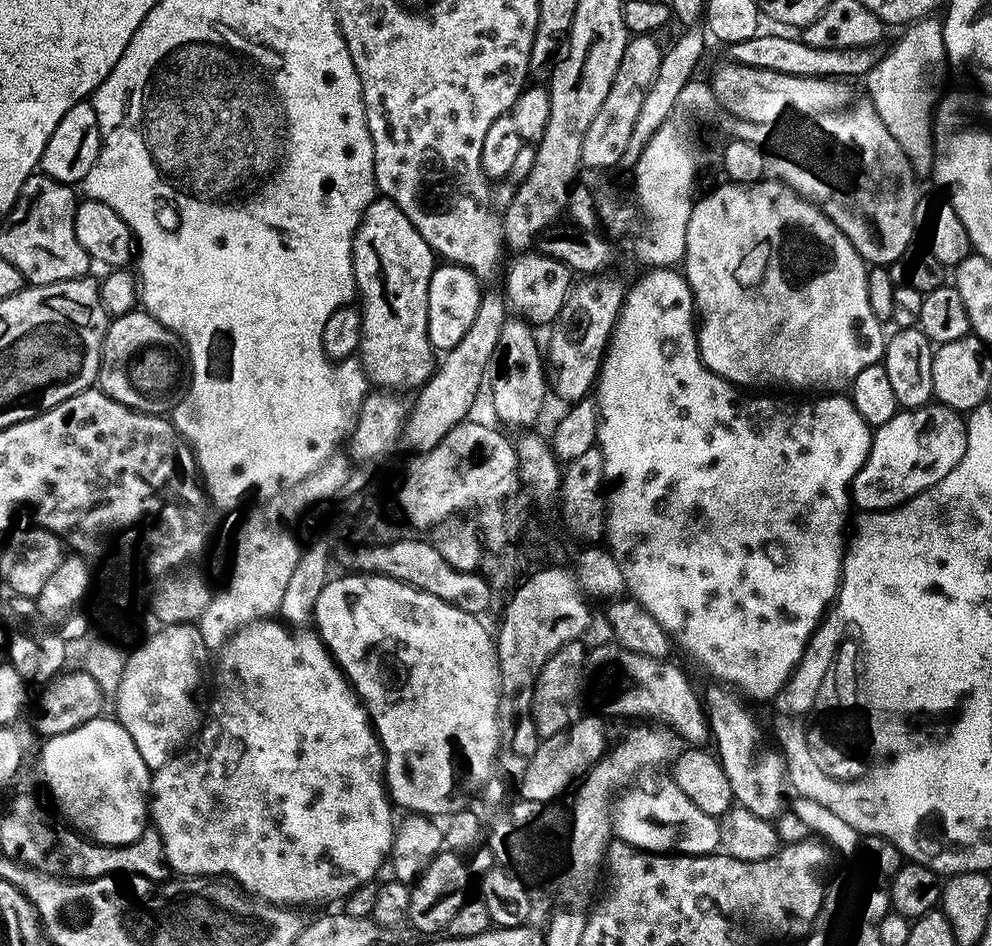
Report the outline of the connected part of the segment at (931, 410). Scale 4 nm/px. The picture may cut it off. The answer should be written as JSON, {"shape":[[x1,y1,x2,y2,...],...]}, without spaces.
{"shape":[[931,402,922,408,897,411,872,434,870,454,859,479,876,491,876,500,884,510,900,510,911,500,940,488,964,463,968,430,966,420,953,408]]}

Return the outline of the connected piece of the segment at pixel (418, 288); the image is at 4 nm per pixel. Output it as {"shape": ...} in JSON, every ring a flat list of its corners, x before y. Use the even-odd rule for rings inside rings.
{"shape":[[377,198,373,200,372,205,364,211,364,217,354,234,354,242,352,243,352,270,353,276,356,279,356,296,358,297,358,307,360,309,360,347,358,349,358,359,361,366,364,367,364,374,368,378,369,385,375,386,380,390,405,390,404,388,419,390,431,379,433,372,437,369,438,356,428,340,428,287,430,286,432,272,437,267,438,257,436,253,422,238,422,234,418,234,412,219,390,199]]}

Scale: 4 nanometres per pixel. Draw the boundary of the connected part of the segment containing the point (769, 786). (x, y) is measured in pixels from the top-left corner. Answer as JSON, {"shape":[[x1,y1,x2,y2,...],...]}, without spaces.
{"shape":[[720,682,712,684,704,690,704,704,714,744,716,740,716,756,730,779,733,797,751,813,774,820,788,802,788,769,783,753,766,738,747,701,735,689]]}

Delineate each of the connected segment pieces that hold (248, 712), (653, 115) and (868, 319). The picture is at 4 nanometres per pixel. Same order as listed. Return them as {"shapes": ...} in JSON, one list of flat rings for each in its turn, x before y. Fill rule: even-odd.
{"shapes":[[[263,620,235,637,236,649,232,652,232,665,224,680,224,689,217,694,212,709,209,712,207,709,206,719,195,741,196,752,181,751,168,760,166,766,155,769,150,785,150,820,162,838,164,859,168,861,169,869,181,877,227,878,245,892,271,904,301,906,328,904,331,900,340,902,358,890,358,886,377,879,375,876,379,874,380,867,385,867,395,842,398,815,386,783,384,749,380,746,369,709,334,659,329,645,325,641,324,645,312,632,291,632,286,625,276,623,280,622]],[[696,25,690,28,684,28,676,42,661,55,658,74,651,84,650,90,646,94,646,99,642,102,642,107,638,110,638,119,634,122,633,133,630,134,629,145,626,146,625,153,619,162,621,169,631,171,641,160,642,152,646,144,656,133,658,128,671,119,672,110,675,108,678,100,681,101,689,82,693,79,693,72,704,52,708,36,703,25]],[[769,178,761,179,754,184,734,184,724,182,721,188,713,190,709,196,701,195,695,201,692,213,690,214,689,225,686,227,686,242,685,252,682,259,682,274,688,280,688,284,692,287,692,298,694,301,695,311,698,313,698,335,700,337,700,358,704,364,714,374,718,374,723,380,728,380,734,385,743,386,748,390,768,390,773,384,776,388,820,388,816,390,844,390,851,385,852,381,857,378,858,374,862,373,866,367,871,364,881,363,885,350,886,332,882,324,875,317,874,311,870,308,870,298,867,297,867,278,869,269,866,267,864,259,858,254,858,250,854,250,854,246,850,242,850,238,846,238,846,234,842,234,842,230,838,230,838,226,834,226,834,222,830,222,830,218,816,204,811,204,805,196,800,196,787,182,783,179,768,180]]]}

